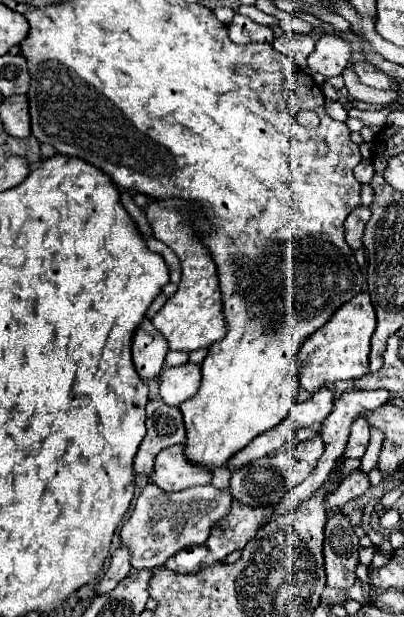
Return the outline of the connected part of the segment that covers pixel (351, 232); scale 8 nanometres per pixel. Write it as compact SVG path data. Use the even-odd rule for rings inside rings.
M356 207L346 223L344 223L344 229L346 229L346 241L348 245L356 251L356 249L362 249L362 233L364 233L364 225L366 221L370 219L370 209L368 207Z

